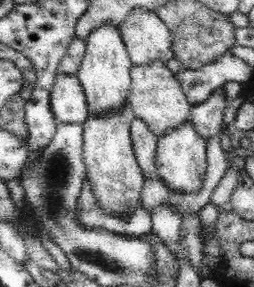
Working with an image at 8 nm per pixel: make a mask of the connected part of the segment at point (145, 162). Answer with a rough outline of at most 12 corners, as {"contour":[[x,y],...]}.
{"contour":[[138,118],[131,144],[143,179],[158,177],[158,138]]}

